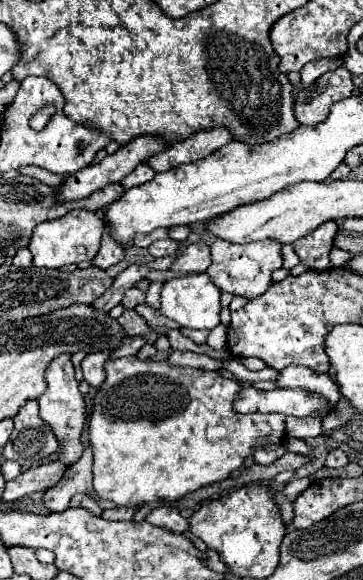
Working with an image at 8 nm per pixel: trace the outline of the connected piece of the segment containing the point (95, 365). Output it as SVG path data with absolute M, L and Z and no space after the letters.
M96 352L96 354L88 354L82 360L82 372L84 372L84 380L92 386L92 388L100 388L104 384L106 372L104 372L104 364L108 360L110 352Z

